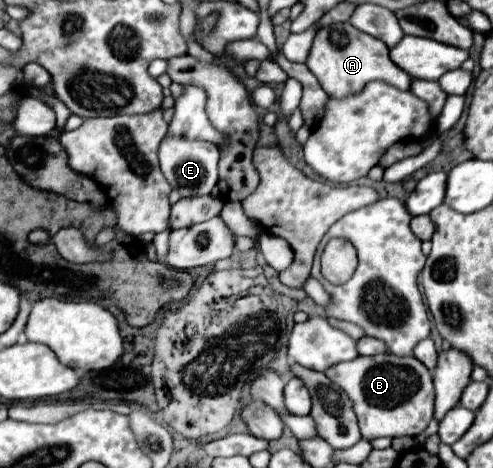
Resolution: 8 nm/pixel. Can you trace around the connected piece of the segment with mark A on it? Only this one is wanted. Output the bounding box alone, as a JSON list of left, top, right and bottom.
[306,22,412,96]

